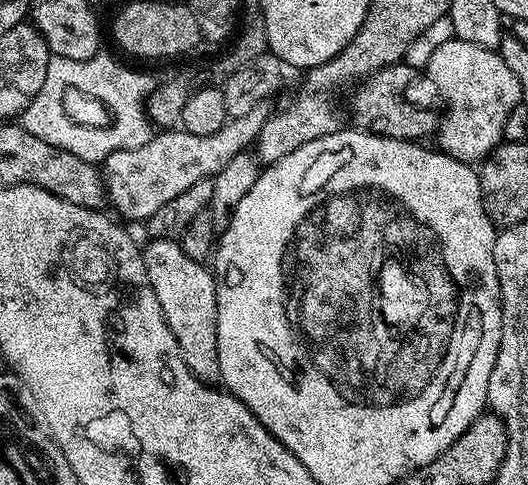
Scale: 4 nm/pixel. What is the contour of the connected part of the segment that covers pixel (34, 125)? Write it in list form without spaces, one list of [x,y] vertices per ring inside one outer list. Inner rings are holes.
[[[97,54],[89,60],[53,56],[50,66],[46,70],[46,82],[42,82],[42,90],[38,90],[38,94],[34,94],[34,102],[30,102],[30,106],[26,106],[26,110],[21,112],[18,117],[20,127],[30,130],[30,134],[34,134],[34,138],[42,138],[42,142],[50,142],[50,146],[70,150],[70,154],[78,154],[78,158],[94,165],[99,165],[107,156],[118,150],[137,148],[152,139],[154,128],[148,118],[146,101],[152,95],[154,80],[151,80],[144,72],[135,72],[134,69],[119,64],[112,56],[104,55]],[[79,88],[84,88],[85,92],[92,92],[93,97],[99,98],[102,103],[113,104],[114,111],[120,113],[118,124],[103,131],[88,131],[88,129],[76,128],[76,124],[68,124],[68,120],[64,120],[64,105],[61,103],[61,96],[72,90],[79,90]]]

